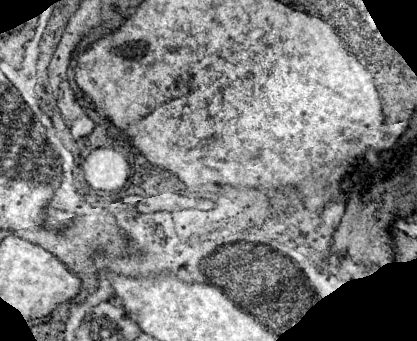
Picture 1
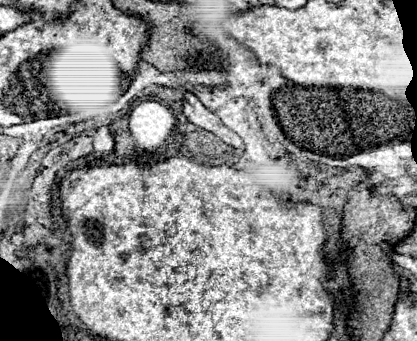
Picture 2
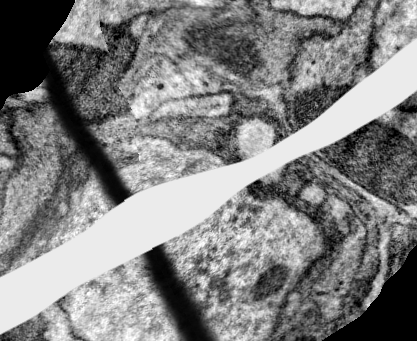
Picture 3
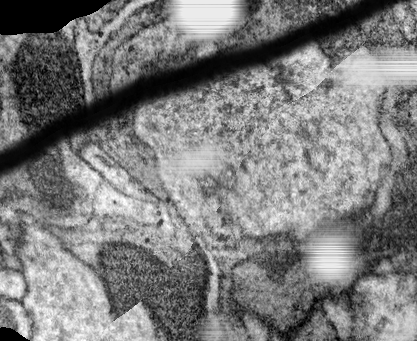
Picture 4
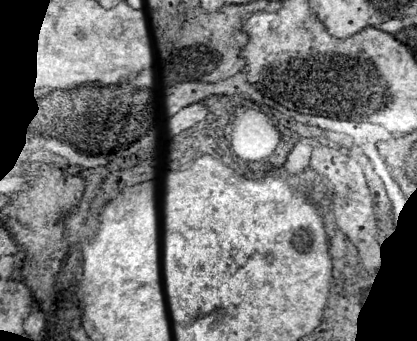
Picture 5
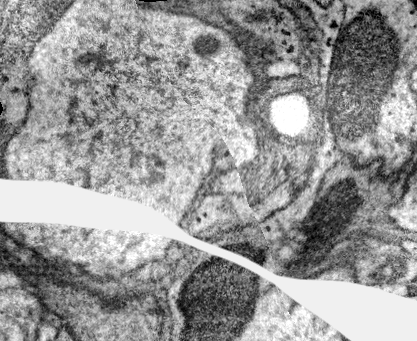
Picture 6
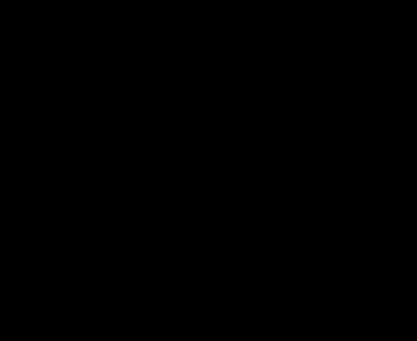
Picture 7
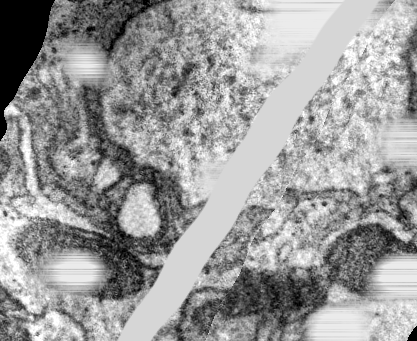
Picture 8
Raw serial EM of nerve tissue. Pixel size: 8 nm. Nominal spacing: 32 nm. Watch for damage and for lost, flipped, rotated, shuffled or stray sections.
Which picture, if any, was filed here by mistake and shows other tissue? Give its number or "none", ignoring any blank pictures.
none

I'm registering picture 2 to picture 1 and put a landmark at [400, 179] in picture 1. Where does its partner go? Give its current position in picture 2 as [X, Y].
[359, 289]

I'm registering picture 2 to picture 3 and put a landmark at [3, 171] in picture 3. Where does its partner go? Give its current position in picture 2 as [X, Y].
[408, 271]

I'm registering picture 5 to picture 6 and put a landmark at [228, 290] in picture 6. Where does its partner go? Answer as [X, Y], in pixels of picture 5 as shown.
[111, 110]

